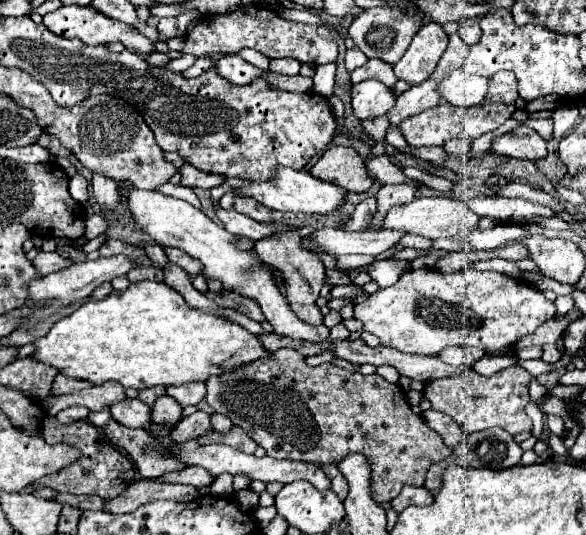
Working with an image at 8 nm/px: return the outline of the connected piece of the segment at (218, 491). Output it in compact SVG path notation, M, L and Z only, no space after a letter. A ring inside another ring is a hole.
M228 473L221 474L210 486L210 494L214 497L230 497L233 495L234 477Z

